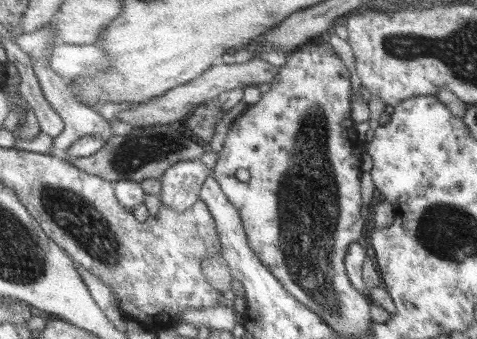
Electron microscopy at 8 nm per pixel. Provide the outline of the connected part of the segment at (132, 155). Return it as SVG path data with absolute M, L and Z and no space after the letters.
M157 124L151 127L133 128L127 135L113 135L103 144L99 151L89 157L71 157L66 154L64 159L75 164L83 171L91 175L102 176L103 179L115 183L119 180L131 180L143 182L143 179L159 178L175 163L189 159L199 159L205 154L205 145L199 145L183 135L181 131L175 131L175 127L167 124Z

